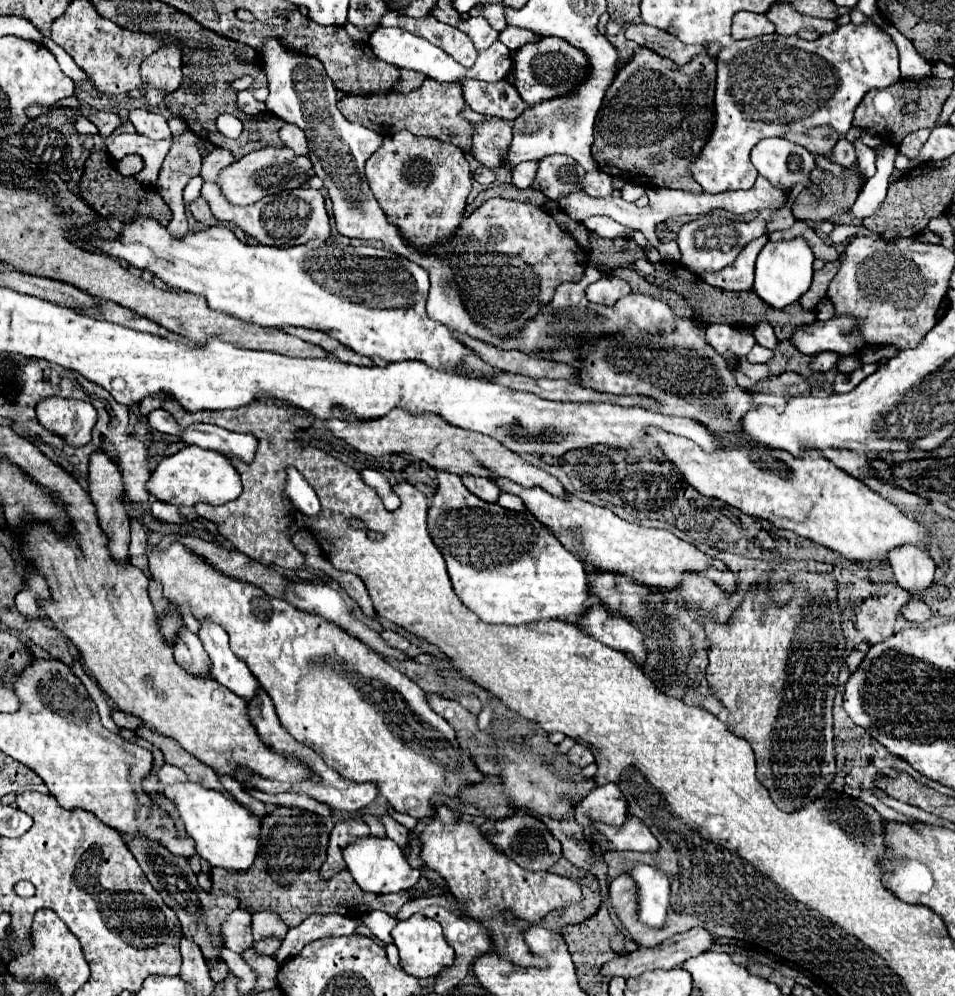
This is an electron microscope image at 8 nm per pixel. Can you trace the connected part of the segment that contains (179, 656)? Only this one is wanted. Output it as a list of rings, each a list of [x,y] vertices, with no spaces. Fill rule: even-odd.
[[[186,626],[180,628],[176,640],[172,642],[172,650],[174,650],[174,658],[176,662],[186,668],[190,674],[194,676],[208,676],[208,666],[210,666],[210,658],[200,642],[200,638],[196,634],[192,634]]]

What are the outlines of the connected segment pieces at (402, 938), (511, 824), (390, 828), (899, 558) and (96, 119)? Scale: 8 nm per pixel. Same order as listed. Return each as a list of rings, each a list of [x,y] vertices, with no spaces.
[[[414,914],[408,920],[400,920],[396,928],[392,930],[394,944],[398,946],[400,952],[400,966],[416,978],[434,978],[438,976],[444,968],[450,968],[454,964],[454,950],[452,946],[444,940],[442,928],[436,920],[426,918],[422,914]]]
[[[514,814],[514,816],[502,818],[502,822],[496,820],[496,832],[490,834],[490,840],[498,850],[508,854],[518,866],[526,870],[548,870],[562,856],[560,842],[550,834],[544,822],[528,814]]]
[[[388,814],[380,816],[380,822],[382,822],[384,828],[386,828],[386,836],[388,836],[390,840],[394,840],[400,848],[406,848],[406,844],[408,844],[408,830],[406,830],[402,824],[398,824],[394,818],[390,818]]]
[[[902,546],[888,554],[888,562],[894,570],[898,586],[910,594],[920,594],[928,590],[934,582],[934,562],[926,550],[916,546]]]
[[[96,112],[96,114],[90,116],[90,122],[96,124],[98,132],[103,137],[108,137],[122,124],[122,118],[114,112]]]

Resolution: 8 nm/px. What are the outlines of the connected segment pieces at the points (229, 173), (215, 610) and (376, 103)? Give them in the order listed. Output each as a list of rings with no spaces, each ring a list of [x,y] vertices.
[[[262,148],[262,150],[250,152],[250,154],[242,156],[240,160],[232,162],[230,166],[222,168],[216,184],[230,204],[248,206],[248,204],[258,202],[262,196],[300,188],[302,182],[306,182],[306,178],[310,174],[312,174],[312,164],[310,164],[308,156],[296,156],[288,148]]]
[[[148,538],[146,556],[148,570],[152,578],[162,584],[170,604],[174,608],[188,604],[198,622],[208,620],[228,632],[230,648],[246,662],[260,686],[272,698],[280,724],[298,742],[312,748],[340,776],[354,782],[376,782],[380,794],[398,812],[414,818],[434,814],[432,798],[436,794],[456,798],[460,788],[482,780],[482,772],[478,772],[472,758],[460,752],[450,724],[428,706],[426,692],[360,640],[350,638],[342,628],[322,618],[314,618],[286,600],[270,598],[262,588],[250,582],[222,576],[220,570],[192,550],[186,550],[180,542],[170,542],[166,550],[160,550],[160,546]]]
[[[428,78],[422,82],[418,90],[410,94],[358,94],[358,96],[346,94],[338,100],[338,110],[344,114],[346,120],[358,122],[382,136],[408,130],[416,136],[432,136],[432,138],[458,144],[464,154],[470,154],[474,122],[460,116],[464,108],[466,108],[466,100],[462,94],[462,86],[440,84]]]

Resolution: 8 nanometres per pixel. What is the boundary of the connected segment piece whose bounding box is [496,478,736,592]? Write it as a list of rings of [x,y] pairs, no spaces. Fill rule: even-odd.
[[[498,478],[496,486],[502,492],[522,498],[526,510],[530,510],[540,522],[544,522],[550,530],[554,530],[554,534],[566,546],[566,550],[576,554],[586,566],[594,566],[608,572],[614,570],[618,574],[626,574],[628,578],[640,580],[642,584],[658,586],[658,588],[678,586],[684,572],[706,572],[708,578],[714,580],[722,590],[726,592],[734,590],[736,578],[728,572],[728,568],[720,560],[706,556],[704,552],[680,540],[668,530],[654,530],[654,528],[642,528],[630,524],[614,516],[608,508],[600,508],[584,500],[578,500],[570,492],[566,492],[564,498],[558,498],[542,490],[540,486],[524,488],[510,482],[508,478]]]

